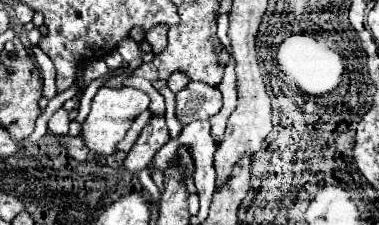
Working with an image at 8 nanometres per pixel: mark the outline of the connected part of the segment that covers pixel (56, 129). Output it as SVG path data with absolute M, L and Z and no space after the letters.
M58 108L58 110L54 112L54 116L50 118L50 122L48 122L48 130L52 132L52 136L56 138L58 144L60 144L60 138L68 134L68 124L70 124L68 112L66 112L64 108Z

